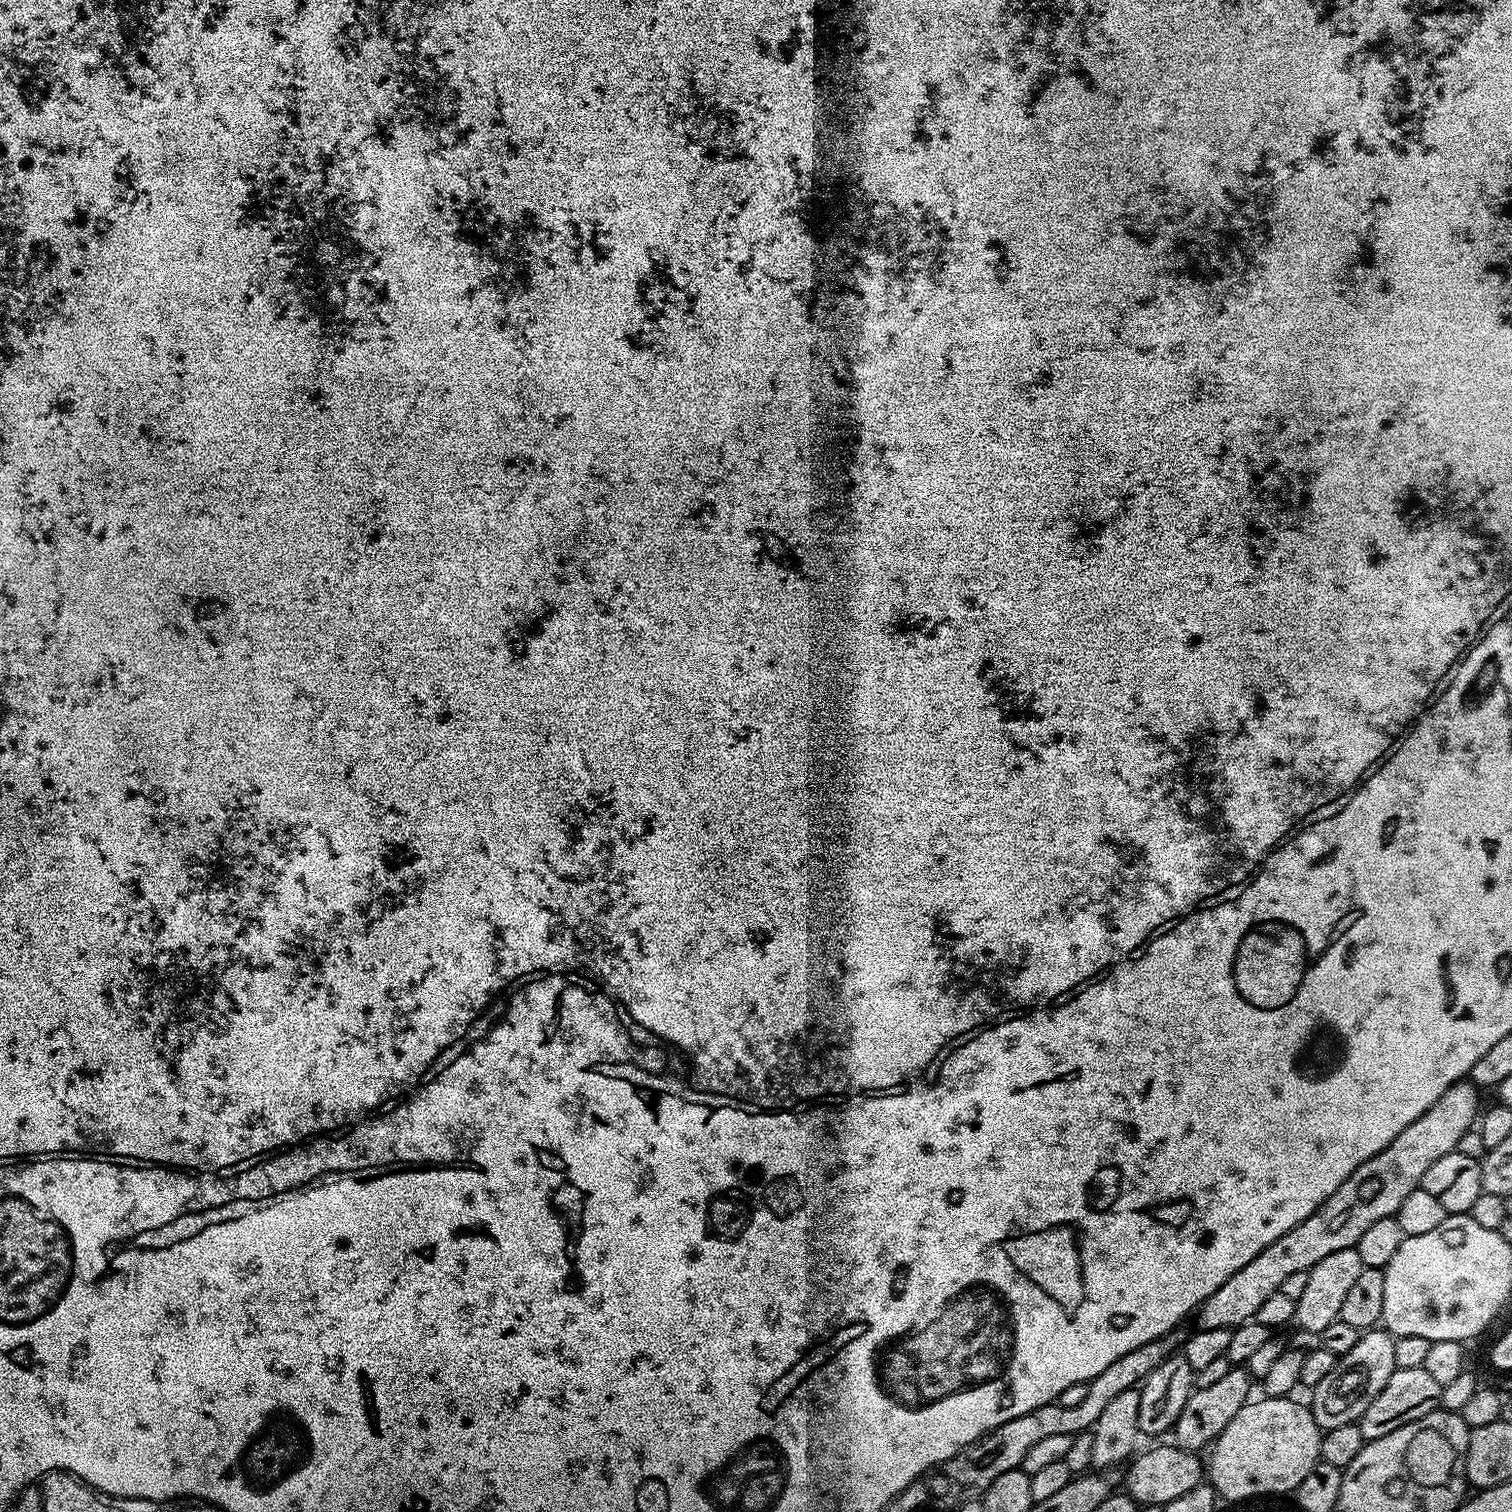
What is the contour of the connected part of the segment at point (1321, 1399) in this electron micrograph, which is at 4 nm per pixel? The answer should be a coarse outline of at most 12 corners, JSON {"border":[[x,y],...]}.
{"border":[[1365,1331],[1311,1389],[1321,1430],[1357,1423],[1396,1369],[1392,1333]]}

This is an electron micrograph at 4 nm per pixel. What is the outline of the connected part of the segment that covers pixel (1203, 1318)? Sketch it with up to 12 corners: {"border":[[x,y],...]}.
{"border":[[1450,1086],[1301,1224],[1226,1278],[1199,1327],[1256,1319],[1290,1274],[1395,1216],[1482,1112]]}

